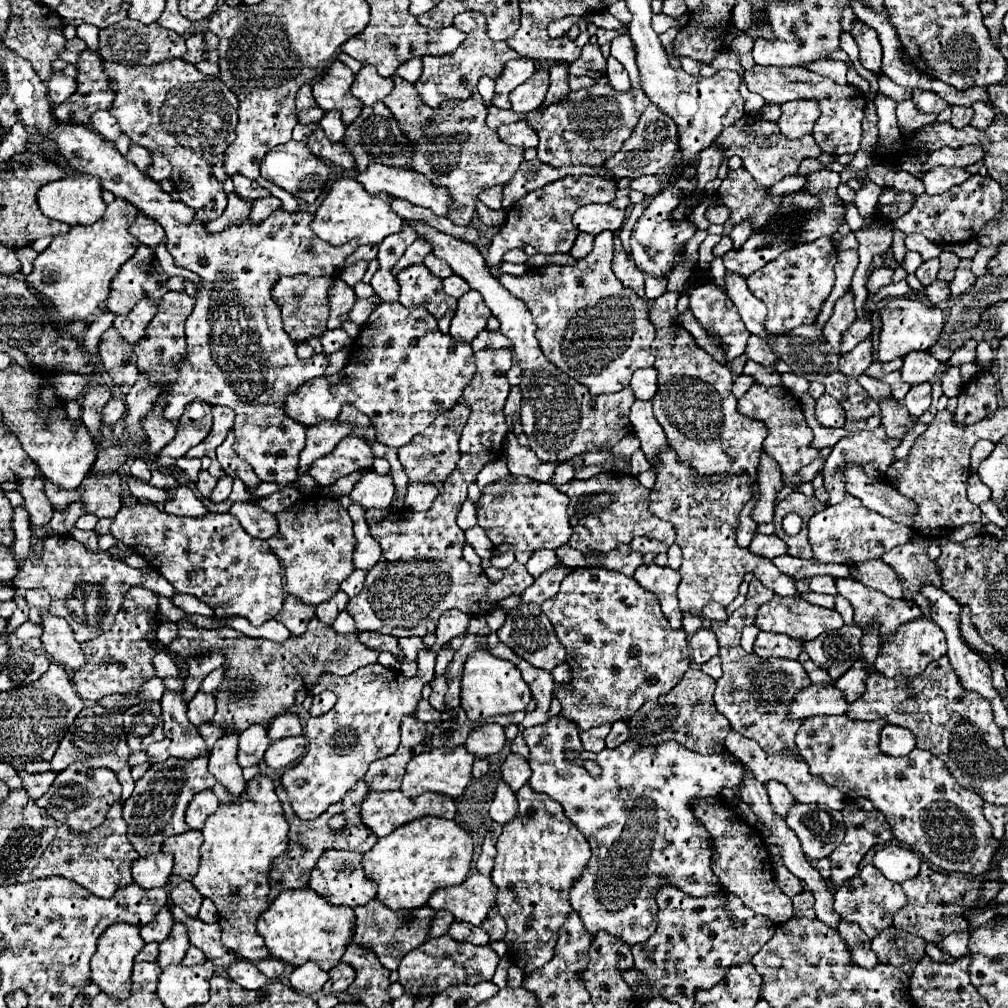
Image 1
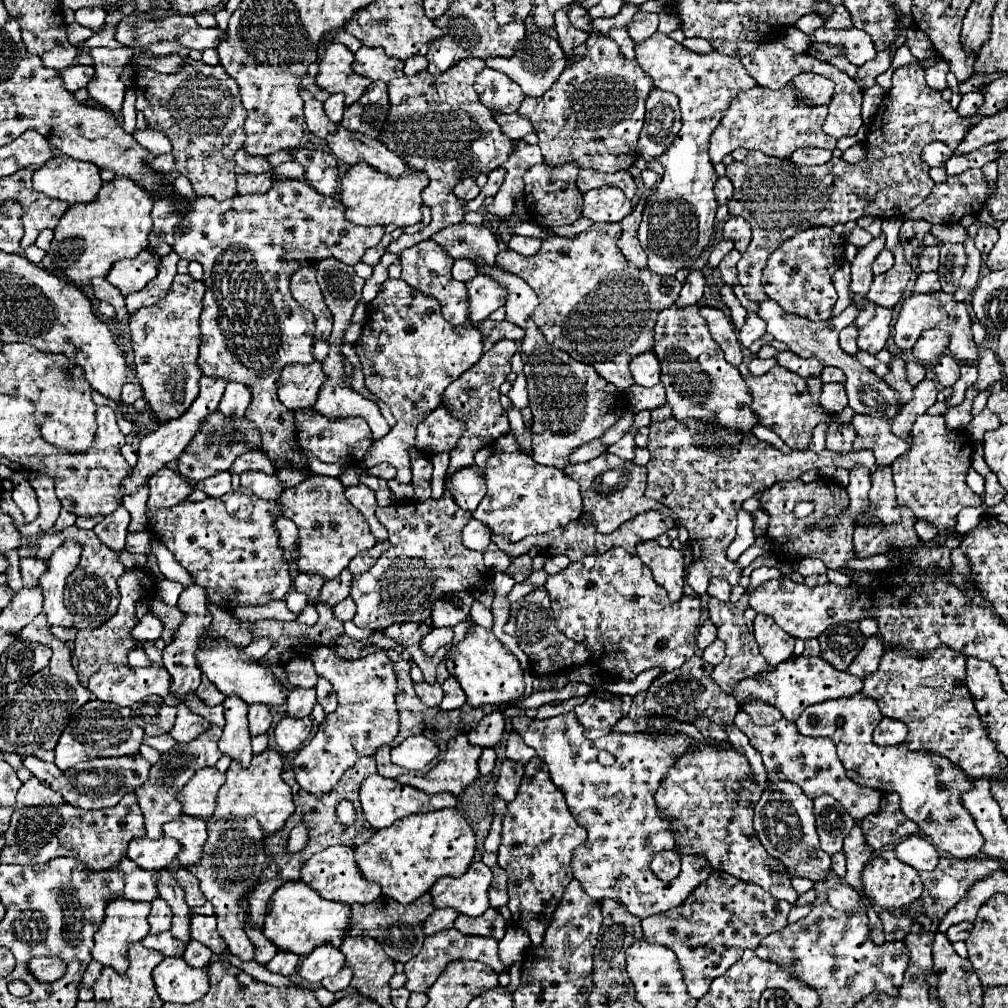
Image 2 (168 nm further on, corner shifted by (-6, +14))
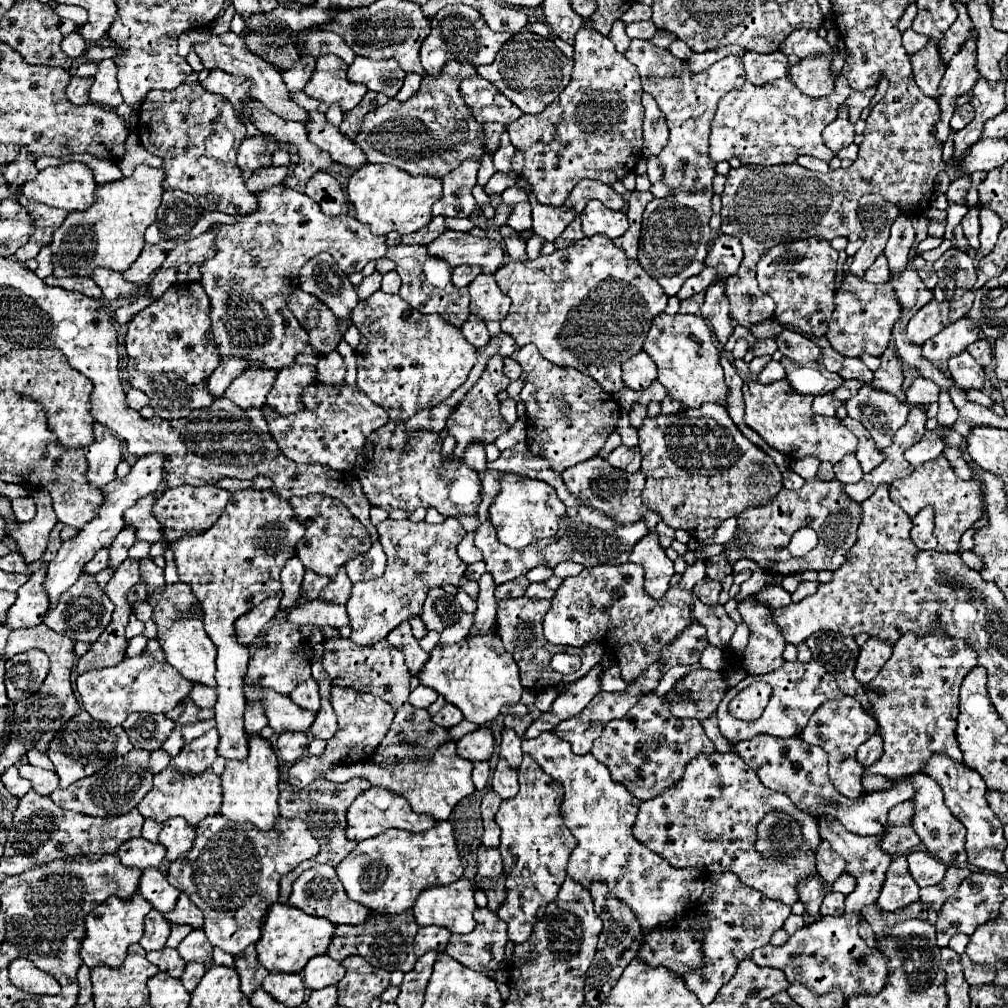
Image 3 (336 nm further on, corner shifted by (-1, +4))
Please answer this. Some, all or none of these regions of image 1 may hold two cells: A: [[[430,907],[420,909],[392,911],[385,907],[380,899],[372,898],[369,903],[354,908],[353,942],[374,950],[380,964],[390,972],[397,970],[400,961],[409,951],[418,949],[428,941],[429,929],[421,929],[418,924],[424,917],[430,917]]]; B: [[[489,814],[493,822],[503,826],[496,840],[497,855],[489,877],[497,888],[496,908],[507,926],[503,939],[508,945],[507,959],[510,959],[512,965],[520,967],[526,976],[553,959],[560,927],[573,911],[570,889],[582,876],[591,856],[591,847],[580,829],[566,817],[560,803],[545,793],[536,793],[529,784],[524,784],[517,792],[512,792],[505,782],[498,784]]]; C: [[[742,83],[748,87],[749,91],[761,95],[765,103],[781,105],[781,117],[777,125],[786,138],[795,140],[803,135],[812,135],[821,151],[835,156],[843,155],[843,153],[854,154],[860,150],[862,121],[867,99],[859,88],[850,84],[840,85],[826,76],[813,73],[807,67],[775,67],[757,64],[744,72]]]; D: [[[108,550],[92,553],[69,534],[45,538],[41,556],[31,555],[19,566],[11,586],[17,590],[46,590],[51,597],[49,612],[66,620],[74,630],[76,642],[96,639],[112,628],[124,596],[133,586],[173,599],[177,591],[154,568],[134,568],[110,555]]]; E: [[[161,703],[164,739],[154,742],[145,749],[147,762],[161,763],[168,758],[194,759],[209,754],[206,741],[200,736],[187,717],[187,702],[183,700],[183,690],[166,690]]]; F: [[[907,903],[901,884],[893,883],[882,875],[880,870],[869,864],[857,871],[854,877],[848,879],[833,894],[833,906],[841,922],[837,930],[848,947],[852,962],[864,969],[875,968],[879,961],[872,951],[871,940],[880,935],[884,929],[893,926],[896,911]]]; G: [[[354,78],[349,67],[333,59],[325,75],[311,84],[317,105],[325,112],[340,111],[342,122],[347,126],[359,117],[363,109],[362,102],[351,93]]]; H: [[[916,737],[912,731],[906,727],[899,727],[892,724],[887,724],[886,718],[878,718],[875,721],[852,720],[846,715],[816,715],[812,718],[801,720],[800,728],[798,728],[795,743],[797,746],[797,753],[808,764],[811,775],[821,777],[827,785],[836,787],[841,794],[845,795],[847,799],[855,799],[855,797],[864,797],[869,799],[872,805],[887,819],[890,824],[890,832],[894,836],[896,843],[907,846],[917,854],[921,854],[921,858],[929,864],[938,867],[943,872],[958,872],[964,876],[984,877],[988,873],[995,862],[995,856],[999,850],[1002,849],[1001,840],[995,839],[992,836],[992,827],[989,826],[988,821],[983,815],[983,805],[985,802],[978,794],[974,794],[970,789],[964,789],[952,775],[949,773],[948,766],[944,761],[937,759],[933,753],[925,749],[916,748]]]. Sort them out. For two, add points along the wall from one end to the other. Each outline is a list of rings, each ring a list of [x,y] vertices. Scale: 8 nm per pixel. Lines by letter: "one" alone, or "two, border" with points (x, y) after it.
A: one
B: two, border (515, 792), (515, 799), (518, 803), (517, 810), (513, 819), (503, 826)
C: two, border (781, 105), (788, 100), (799, 98), (812, 99), (818, 105), (819, 114), (811, 134)
D: one
E: one
F: two, border (841, 920), (854, 922), (871, 939)
G: one
H: two, border (887, 724), (880, 732), (878, 743), (879, 748), (885, 754), (902, 755), (915, 748)

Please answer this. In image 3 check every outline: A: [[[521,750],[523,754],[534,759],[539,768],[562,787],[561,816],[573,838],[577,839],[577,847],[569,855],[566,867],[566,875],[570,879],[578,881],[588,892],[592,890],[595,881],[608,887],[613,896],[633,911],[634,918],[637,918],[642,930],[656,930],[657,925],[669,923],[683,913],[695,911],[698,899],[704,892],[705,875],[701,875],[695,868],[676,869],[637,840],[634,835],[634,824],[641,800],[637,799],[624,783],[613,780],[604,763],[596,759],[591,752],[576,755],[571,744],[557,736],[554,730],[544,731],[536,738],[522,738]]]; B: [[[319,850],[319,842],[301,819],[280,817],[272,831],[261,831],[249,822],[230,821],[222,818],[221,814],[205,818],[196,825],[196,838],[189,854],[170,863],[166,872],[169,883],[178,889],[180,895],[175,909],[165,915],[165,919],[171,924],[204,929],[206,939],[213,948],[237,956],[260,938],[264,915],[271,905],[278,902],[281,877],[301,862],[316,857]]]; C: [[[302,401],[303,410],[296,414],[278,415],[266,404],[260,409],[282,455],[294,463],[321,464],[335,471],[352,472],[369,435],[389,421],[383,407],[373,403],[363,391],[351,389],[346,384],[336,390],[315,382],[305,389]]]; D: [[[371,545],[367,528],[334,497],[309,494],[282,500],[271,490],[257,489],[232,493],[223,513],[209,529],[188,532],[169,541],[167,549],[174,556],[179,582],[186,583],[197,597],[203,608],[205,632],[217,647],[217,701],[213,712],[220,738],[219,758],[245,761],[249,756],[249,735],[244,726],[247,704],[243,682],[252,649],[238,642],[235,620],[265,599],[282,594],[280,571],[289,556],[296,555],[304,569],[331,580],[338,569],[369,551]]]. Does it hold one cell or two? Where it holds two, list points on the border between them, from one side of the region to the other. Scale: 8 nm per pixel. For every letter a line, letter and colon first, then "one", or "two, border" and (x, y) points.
A: one
B: two, border (180, 892), (182, 891), (201, 911), (203, 916), (202, 928)
C: one
D: two, border (288, 500), (294, 516), (304, 528), (304, 532), (295, 543), (296, 554)

